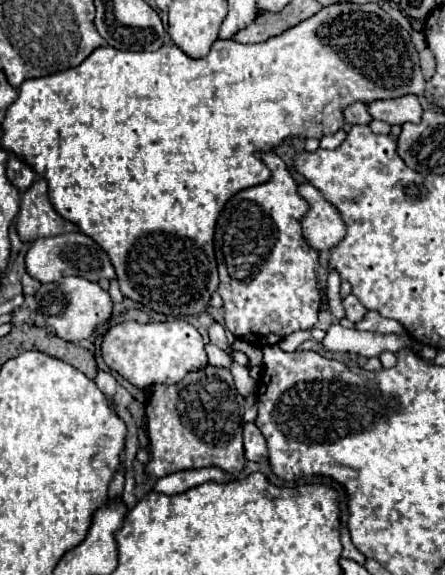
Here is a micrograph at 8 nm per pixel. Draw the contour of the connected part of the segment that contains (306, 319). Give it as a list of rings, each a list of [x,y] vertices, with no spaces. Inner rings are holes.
[[[257,151],[257,157],[271,169],[271,179],[247,187],[235,193],[223,207],[215,227],[215,255],[219,265],[219,287],[217,293],[223,299],[225,327],[237,337],[259,349],[267,345],[281,343],[287,335],[301,329],[311,329],[317,323],[317,313],[321,305],[321,289],[315,279],[317,251],[307,247],[301,235],[301,219],[307,213],[307,201],[297,195],[297,185],[287,169],[287,165],[273,153]]]

